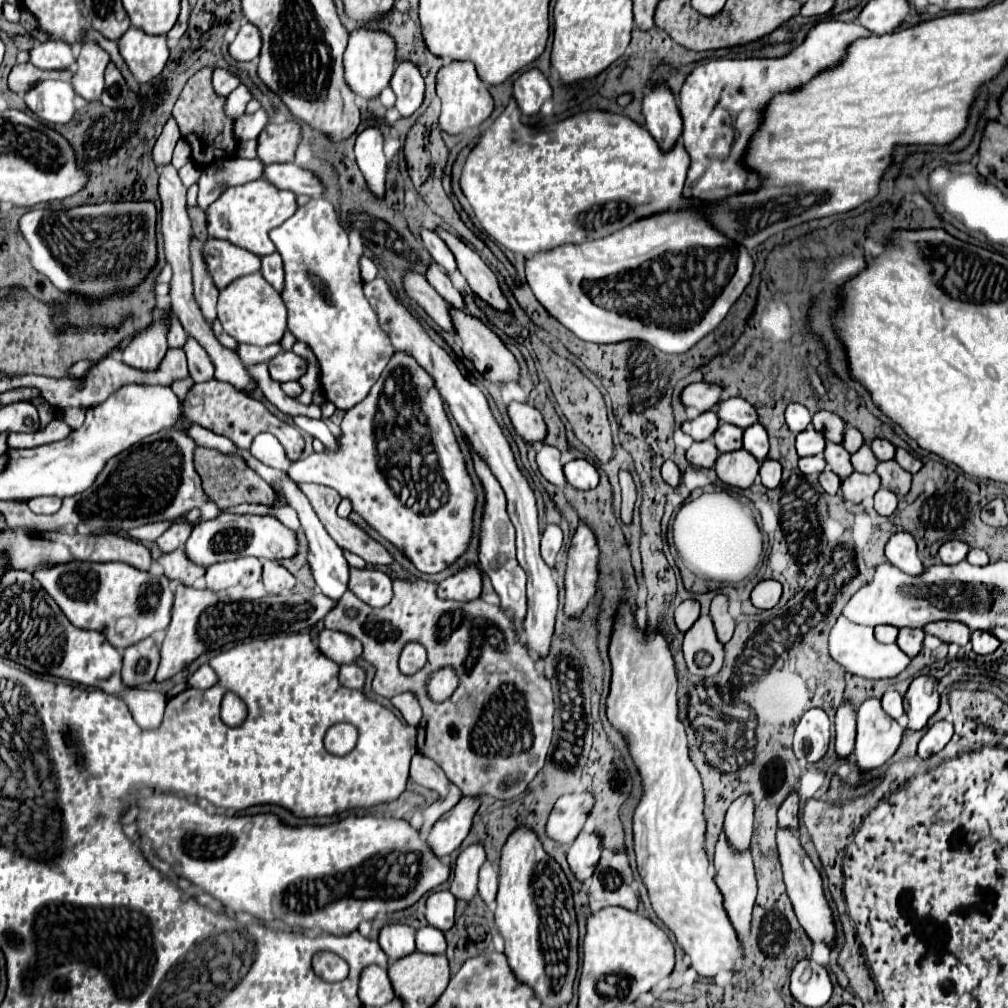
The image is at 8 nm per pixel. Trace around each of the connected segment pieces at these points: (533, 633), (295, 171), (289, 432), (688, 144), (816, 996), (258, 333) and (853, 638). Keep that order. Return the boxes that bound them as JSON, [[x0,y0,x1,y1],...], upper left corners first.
[[365,277,559,659],[263,163,325,197],[181,381,305,461],[681,21,871,205],[791,959,831,1007],[217,273,287,345],[829,615,911,679]]

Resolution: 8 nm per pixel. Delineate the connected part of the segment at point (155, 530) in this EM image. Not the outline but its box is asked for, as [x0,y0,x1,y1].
[133,521,173,541]

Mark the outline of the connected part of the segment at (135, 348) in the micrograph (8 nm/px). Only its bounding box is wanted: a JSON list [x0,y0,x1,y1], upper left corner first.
[123,307,169,371]

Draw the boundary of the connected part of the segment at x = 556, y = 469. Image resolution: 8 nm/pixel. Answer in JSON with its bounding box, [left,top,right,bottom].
[537,445,567,487]

